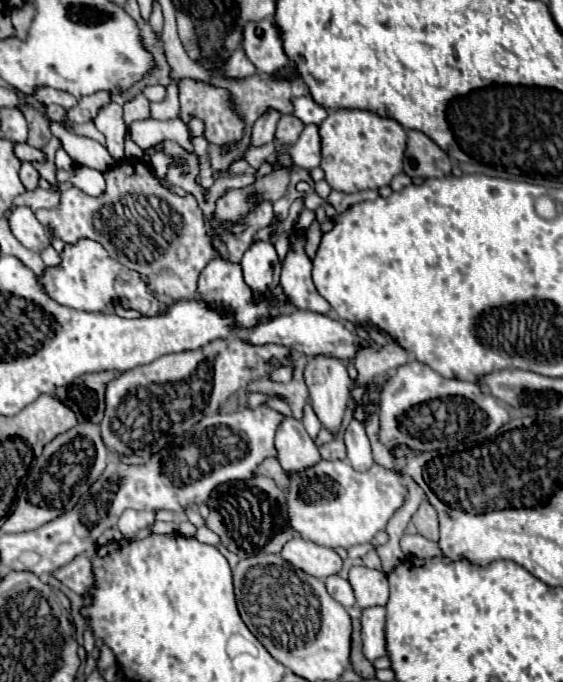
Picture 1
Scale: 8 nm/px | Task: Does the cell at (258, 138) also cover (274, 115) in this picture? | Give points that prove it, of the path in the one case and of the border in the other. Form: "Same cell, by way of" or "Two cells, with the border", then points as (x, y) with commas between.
Same cell, by way of (260, 138)

